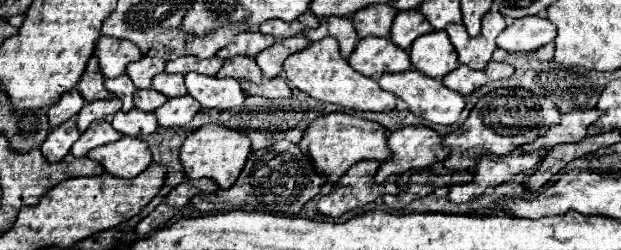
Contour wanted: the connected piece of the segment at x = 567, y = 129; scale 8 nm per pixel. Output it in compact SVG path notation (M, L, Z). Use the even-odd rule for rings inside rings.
M578 110L564 114L564 120L560 124L554 124L548 128L546 136L534 140L532 144L522 146L522 152L536 152L540 148L554 148L556 144L566 144L566 142L580 142L582 138L588 136L588 126L598 118L598 110Z

